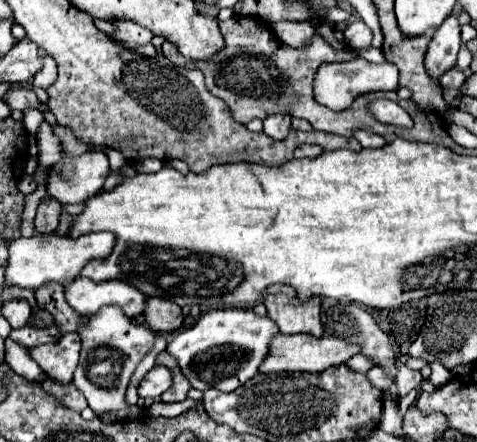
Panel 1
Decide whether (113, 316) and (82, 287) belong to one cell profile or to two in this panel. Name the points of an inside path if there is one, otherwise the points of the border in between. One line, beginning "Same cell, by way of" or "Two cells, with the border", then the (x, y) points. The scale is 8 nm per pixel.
Two cells, with the border (84, 318), (97, 314), (104, 306), (114, 305), (119, 306), (124, 311), (124, 314), (128, 316), (128, 318), (136, 319)

